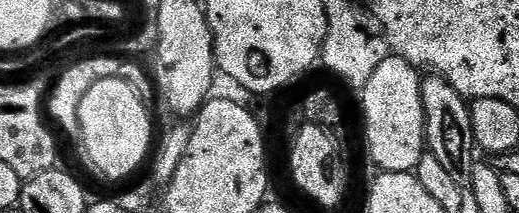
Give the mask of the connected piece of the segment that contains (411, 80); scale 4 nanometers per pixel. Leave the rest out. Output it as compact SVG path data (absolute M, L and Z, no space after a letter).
M391 53L373 77L362 87L363 127L367 130L367 151L373 162L384 171L410 171L418 168L425 154L423 138L423 102L421 101L421 75L400 55Z

